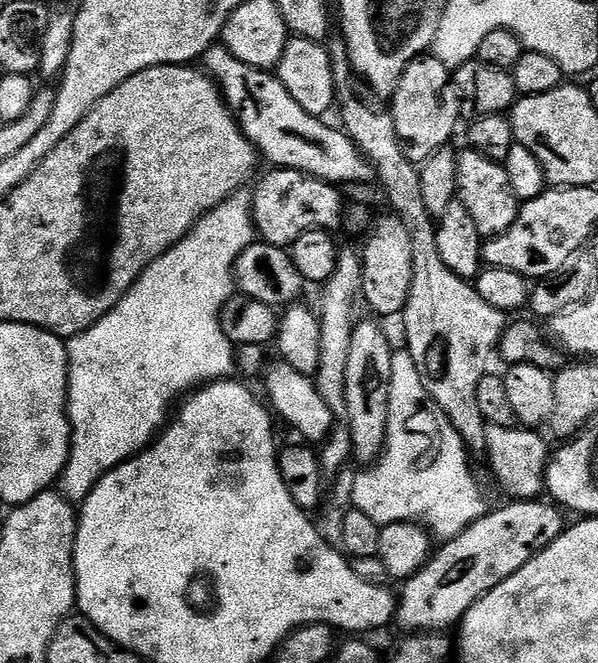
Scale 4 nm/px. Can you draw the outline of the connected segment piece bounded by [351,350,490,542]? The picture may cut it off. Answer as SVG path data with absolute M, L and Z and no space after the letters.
M407 350L393 351L390 362L390 406L384 452L375 464L371 465L352 484L352 504L355 511L374 518L381 526L385 524L418 524L428 529L437 541L453 540L468 527L481 520L489 511L490 505L472 473L468 461L470 450L462 442L458 430L450 426L450 418L430 398L426 386L422 386L422 374L414 366L414 358Z

